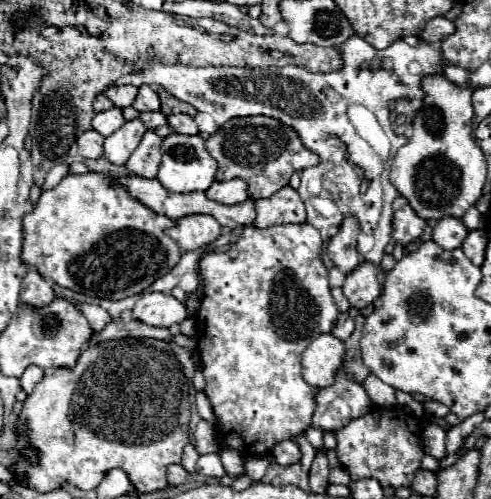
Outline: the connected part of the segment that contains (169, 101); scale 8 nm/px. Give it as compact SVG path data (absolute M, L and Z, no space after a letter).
M159 88L159 98L161 98L161 112L165 116L171 116L171 114L195 116L197 114L197 110L193 110L193 106L189 106L187 102L181 102L177 98L173 98L173 94L169 94L165 88Z

